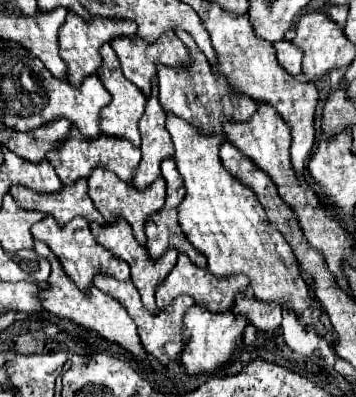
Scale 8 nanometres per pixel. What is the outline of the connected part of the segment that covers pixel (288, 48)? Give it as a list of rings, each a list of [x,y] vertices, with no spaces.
[[[279,41],[279,43],[273,43],[275,49],[277,49],[277,61],[279,65],[291,73],[291,75],[299,75],[301,73],[301,59],[303,59],[303,53],[297,45],[293,45],[291,41]]]

